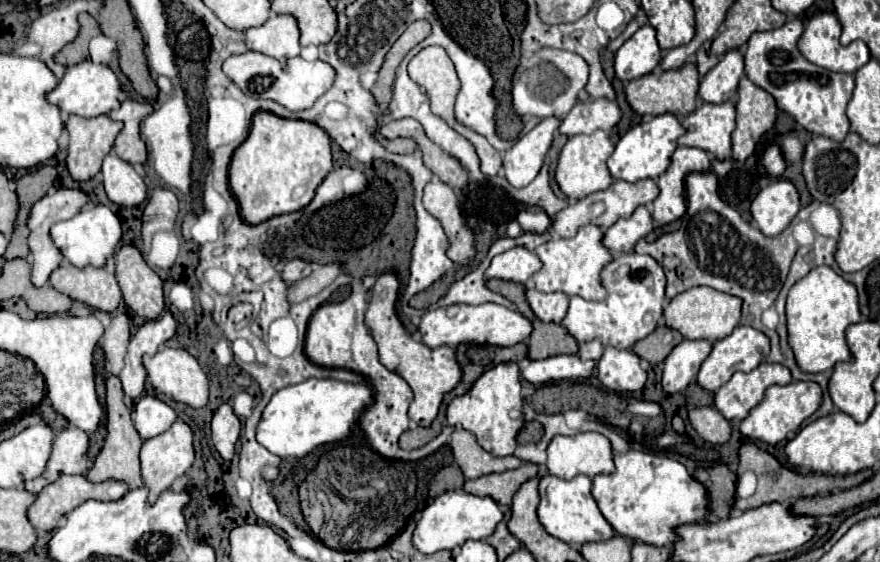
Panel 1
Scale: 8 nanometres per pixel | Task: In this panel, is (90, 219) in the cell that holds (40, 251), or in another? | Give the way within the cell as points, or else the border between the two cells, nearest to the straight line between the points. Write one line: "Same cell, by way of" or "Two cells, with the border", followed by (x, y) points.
Two cells, with the border (64, 261), (59, 248), (51, 240), (50, 229), (57, 222), (70, 220), (75, 214), (78, 214), (89, 205)

